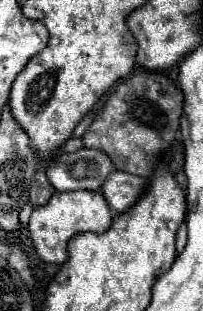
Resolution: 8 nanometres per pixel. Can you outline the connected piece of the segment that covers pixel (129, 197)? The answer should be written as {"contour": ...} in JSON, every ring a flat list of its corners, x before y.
{"contour":[[114,171,102,185,102,195,114,213,124,213,142,197,146,187,148,179,124,171]]}

